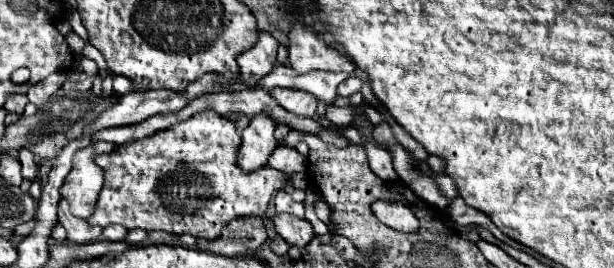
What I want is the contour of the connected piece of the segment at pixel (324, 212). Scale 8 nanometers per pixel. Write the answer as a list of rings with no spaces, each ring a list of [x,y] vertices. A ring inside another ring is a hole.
[[[320,200],[318,204],[316,204],[316,214],[318,214],[318,218],[334,232],[334,226],[332,226],[332,222],[330,222],[330,216],[332,216],[332,208],[328,206],[328,202],[326,200]]]

